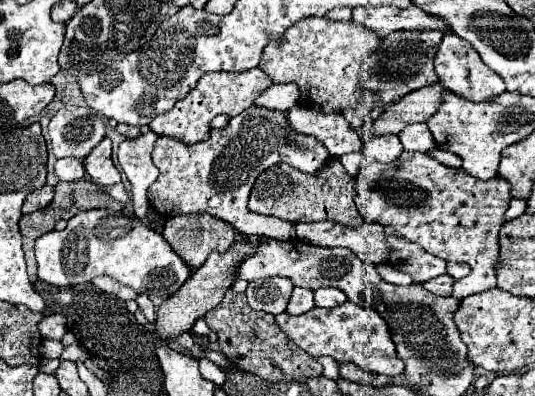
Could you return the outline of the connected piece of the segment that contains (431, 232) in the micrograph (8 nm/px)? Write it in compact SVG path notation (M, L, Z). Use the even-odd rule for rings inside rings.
M404 151L400 159L392 163L376 163L374 159L368 159L356 177L356 189L356 205L366 221L390 225L398 235L404 235L408 241L422 245L428 253L436 257L442 257L446 261L464 261L472 265L469 276L454 282L454 297L464 299L470 293L480 293L484 289L496 287L494 265L498 261L498 231L504 225L504 213L510 205L510 187L508 183L504 183L504 179L474 179L464 169L444 167L436 159L430 159L430 155L424 151Z

